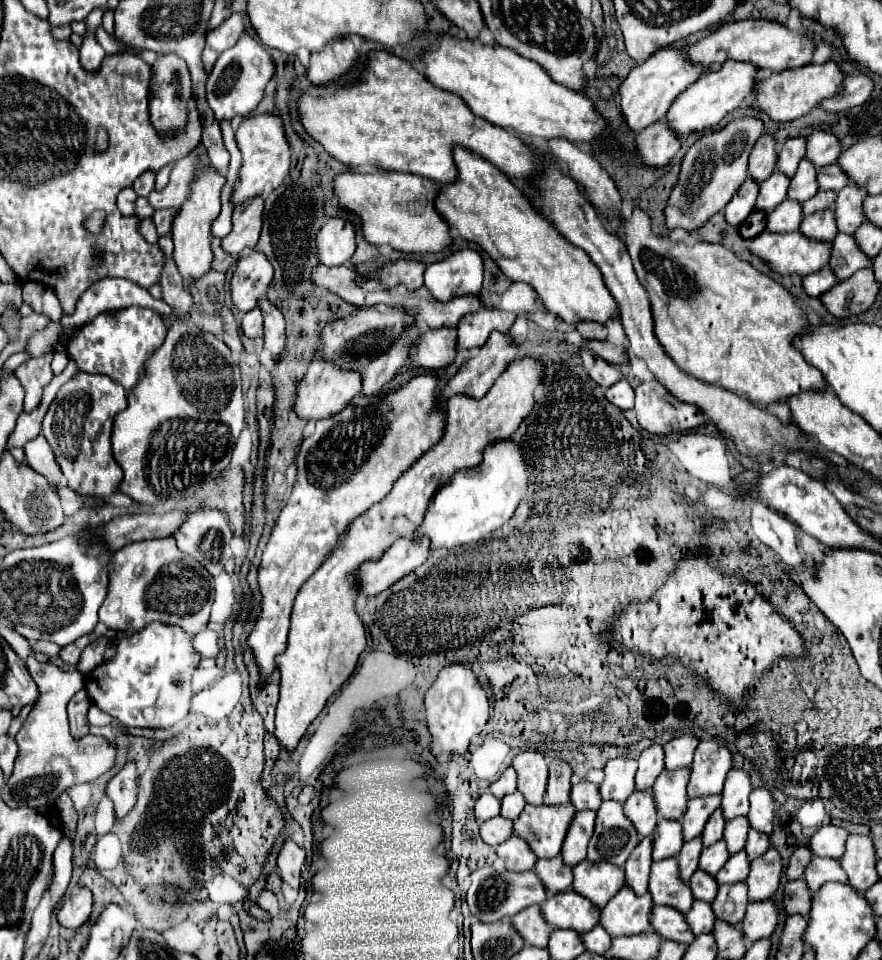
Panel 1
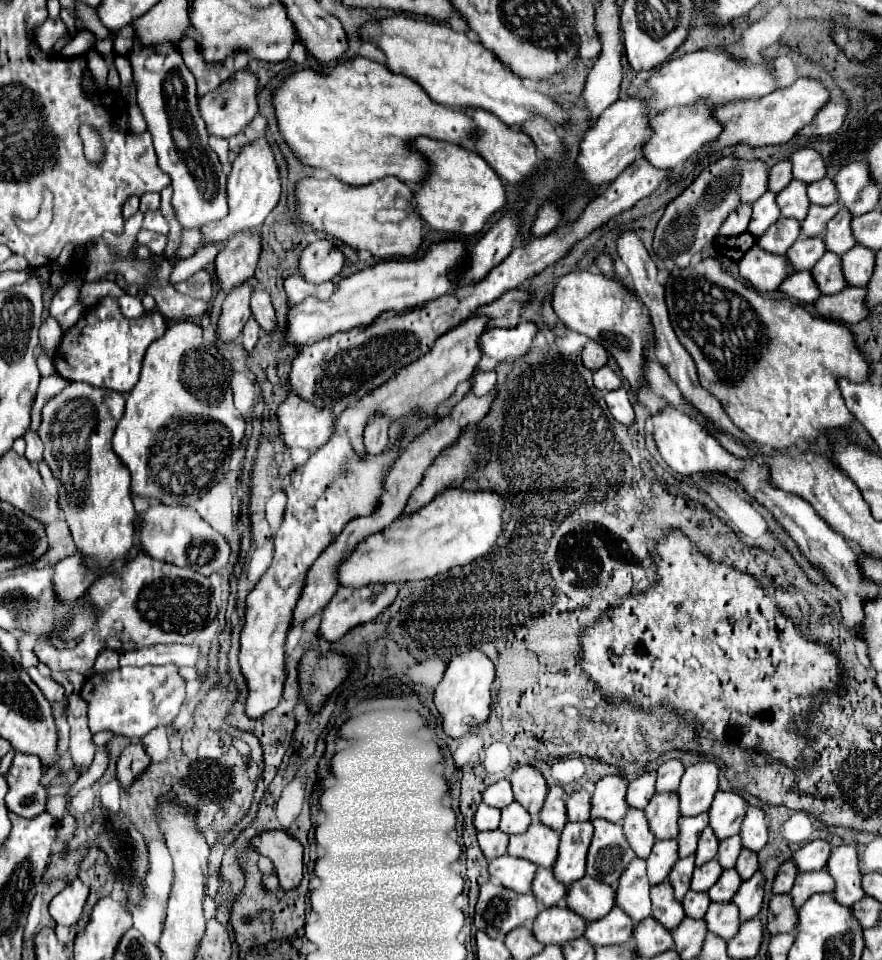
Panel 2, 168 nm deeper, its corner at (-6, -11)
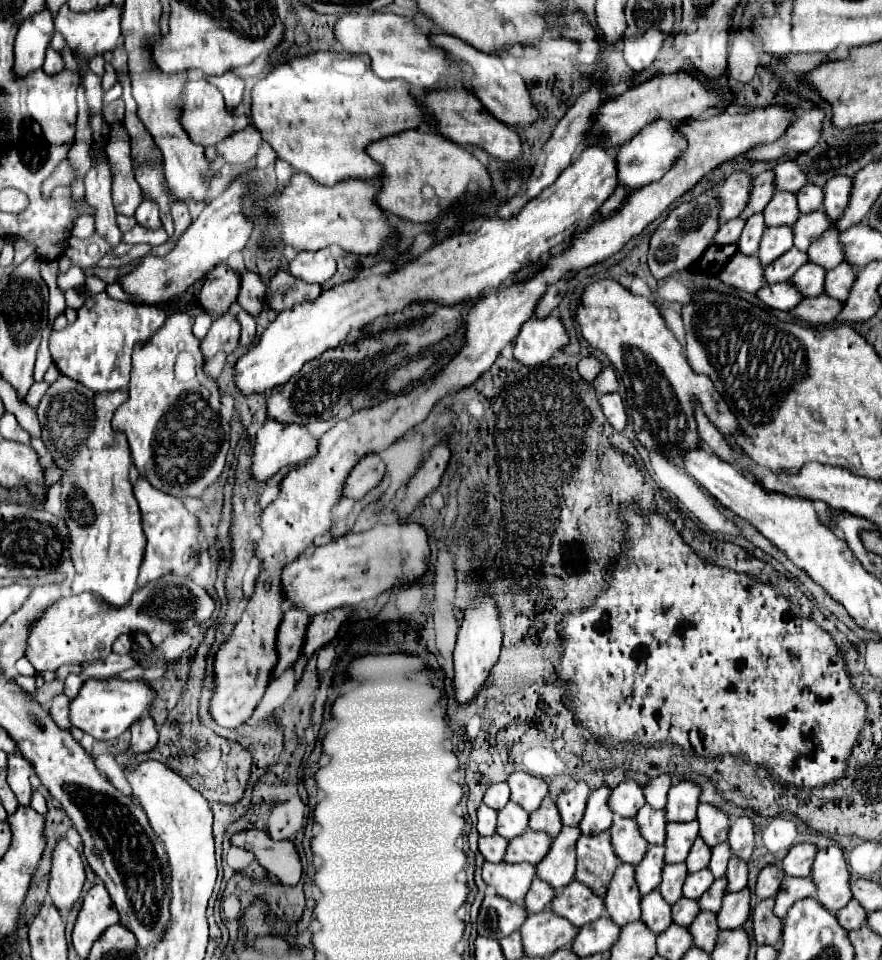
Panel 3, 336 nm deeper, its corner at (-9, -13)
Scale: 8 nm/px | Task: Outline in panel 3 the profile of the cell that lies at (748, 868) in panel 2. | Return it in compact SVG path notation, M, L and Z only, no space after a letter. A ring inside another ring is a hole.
M731 856L727 866L727 892L739 892L747 886L747 862Z

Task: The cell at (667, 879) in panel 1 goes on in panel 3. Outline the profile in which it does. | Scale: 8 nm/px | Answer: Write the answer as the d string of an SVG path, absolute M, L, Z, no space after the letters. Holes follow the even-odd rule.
M653 890L641 898L641 920L655 934L661 934L673 922L671 906L661 898L659 890Z

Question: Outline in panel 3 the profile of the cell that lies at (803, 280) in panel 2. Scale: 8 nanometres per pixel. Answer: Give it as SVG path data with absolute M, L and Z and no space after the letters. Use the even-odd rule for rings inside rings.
M779 282L779 284L765 284L759 288L755 294L763 304L767 304L773 310L791 310L799 304L799 292L789 282Z

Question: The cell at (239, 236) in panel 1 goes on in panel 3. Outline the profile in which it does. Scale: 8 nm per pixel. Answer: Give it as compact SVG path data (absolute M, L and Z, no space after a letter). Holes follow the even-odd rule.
M215 266L201 286L201 292L197 296L199 306L205 312L215 312L217 316L223 316L229 312L231 304L237 300L239 294L239 272L229 266Z

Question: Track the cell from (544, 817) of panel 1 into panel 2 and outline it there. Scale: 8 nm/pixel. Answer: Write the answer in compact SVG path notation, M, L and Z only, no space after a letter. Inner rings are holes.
M532 820L532 824L524 834L510 836L508 854L526 858L536 866L552 868L556 862L558 844L560 844L560 832L544 826L540 820Z

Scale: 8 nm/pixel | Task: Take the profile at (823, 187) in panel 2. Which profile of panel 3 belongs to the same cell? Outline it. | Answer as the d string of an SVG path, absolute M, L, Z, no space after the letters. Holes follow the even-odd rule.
M805 184L795 196L797 196L797 206L799 206L801 214L815 212L823 206L823 192L815 184Z

